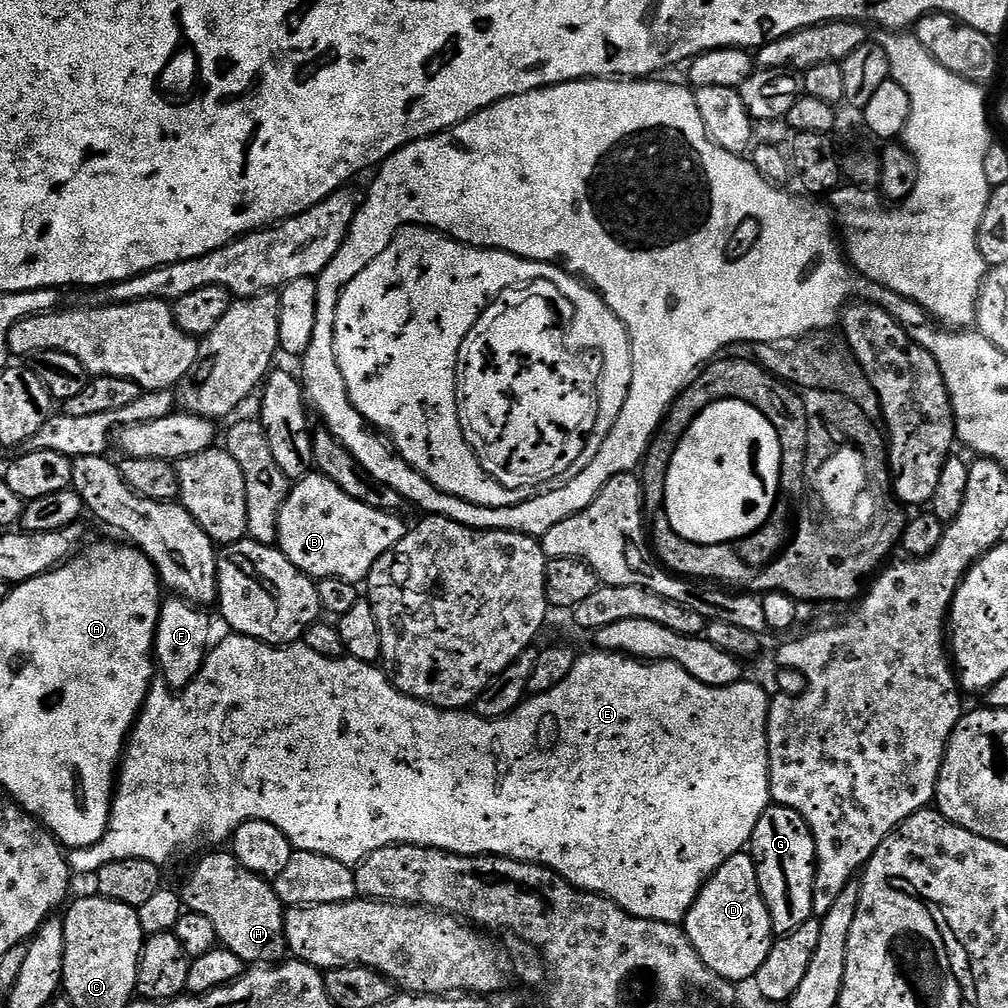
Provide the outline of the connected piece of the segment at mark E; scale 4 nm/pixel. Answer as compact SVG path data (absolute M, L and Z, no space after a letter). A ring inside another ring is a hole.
M228 634L228 637L220 645L218 644L209 651L198 678L189 688L175 692L163 682L153 683L151 690L148 691L148 696L144 700L144 706L140 709L140 719L136 721L136 726L129 735L126 755L123 757L118 769L118 783L112 797L112 814L106 834L94 846L73 848L67 853L68 867L72 869L73 873L88 872L88 874L95 874L102 866L106 866L110 862L118 862L122 858L146 858L146 862L154 862L164 866L167 865L167 860L179 848L184 848L187 844L194 843L200 835L213 836L216 840L227 841L238 830L238 826L244 824L247 820L265 820L274 826L278 826L278 830L282 830L282 834L286 834L286 838L290 841L295 851L322 854L326 858L334 858L338 862L349 866L362 863L366 857L374 854L374 850L382 850L391 844L417 844L427 848L441 848L443 852L453 852L459 856L509 856L511 860L535 858L539 863L552 868L562 878L569 880L580 891L597 892L600 896L609 896L615 904L624 905L626 911L638 918L650 918L658 922L680 924L690 910L690 906L696 900L696 895L702 890L702 886L716 873L716 868L722 866L722 862L726 862L734 854L745 851L751 845L752 835L758 826L758 818L762 818L764 811L770 807L770 793L768 790L768 705L770 696L769 693L764 693L756 684L741 682L739 684L731 684L725 688L711 688L702 682L698 682L698 678L694 678L681 664L675 664L672 660L649 662L637 660L635 656L626 656L622 652L595 650L596 652L588 652L585 656L584 653L577 655L574 662L574 670L570 670L570 678L566 678L566 682L558 682L558 686L554 686L554 690L550 690L541 696L532 696L525 699L524 703L516 711L509 716L504 716L501 720L483 720L482 717L473 714L471 711L441 710L435 708L433 704L423 704L421 700L415 700L413 696L408 696L405 692L399 692L393 686L392 681L389 680L387 672L381 670L376 664L367 664L361 660L351 658L338 660L322 658L322 654L314 654L314 650L310 650L302 642L287 646L277 646L263 644L262 641L255 640L249 636Z

